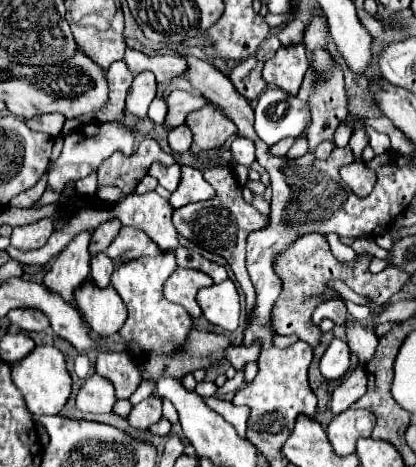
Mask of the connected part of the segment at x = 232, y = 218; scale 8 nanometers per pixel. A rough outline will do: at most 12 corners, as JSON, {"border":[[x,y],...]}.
{"border":[[227,163],[203,165],[215,197],[173,211],[177,233],[227,259],[247,297],[245,239],[269,217]]}

